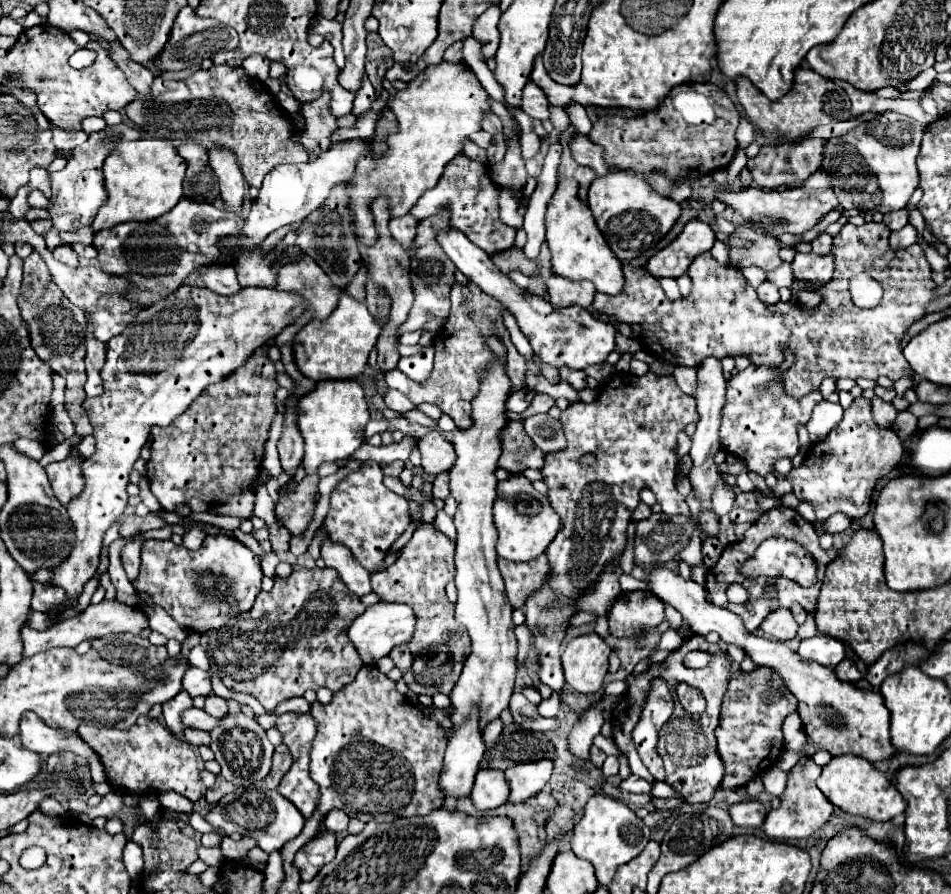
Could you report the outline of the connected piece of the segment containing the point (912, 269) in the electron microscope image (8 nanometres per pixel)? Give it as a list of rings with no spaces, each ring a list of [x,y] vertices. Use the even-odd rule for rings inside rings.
[[[866,222],[864,226],[844,224],[840,234],[834,236],[836,270],[832,280],[820,288],[816,284],[792,280],[792,298],[774,306],[762,304],[744,274],[734,266],[718,264],[710,252],[696,256],[690,264],[692,294],[688,298],[670,302],[658,280],[644,268],[624,266],[626,284],[622,292],[618,296],[596,294],[592,306],[602,314],[616,316],[620,322],[640,324],[640,342],[644,350],[670,364],[700,366],[708,356],[718,360],[726,356],[748,356],[754,366],[778,368],[782,362],[778,344],[790,344],[796,362],[782,376],[784,392],[794,398],[818,390],[820,382],[828,376],[852,380],[878,380],[880,376],[888,376],[896,382],[904,376],[912,376],[900,342],[906,330],[926,316],[926,304],[932,302],[934,296],[926,294],[926,284],[916,284],[918,244],[894,252],[888,246],[888,236],[890,230],[882,222]],[[858,268],[866,268],[884,288],[882,302],[874,310],[862,310],[850,298],[848,280],[858,274]],[[798,292],[816,292],[822,296],[822,302],[808,308],[798,300]]]

